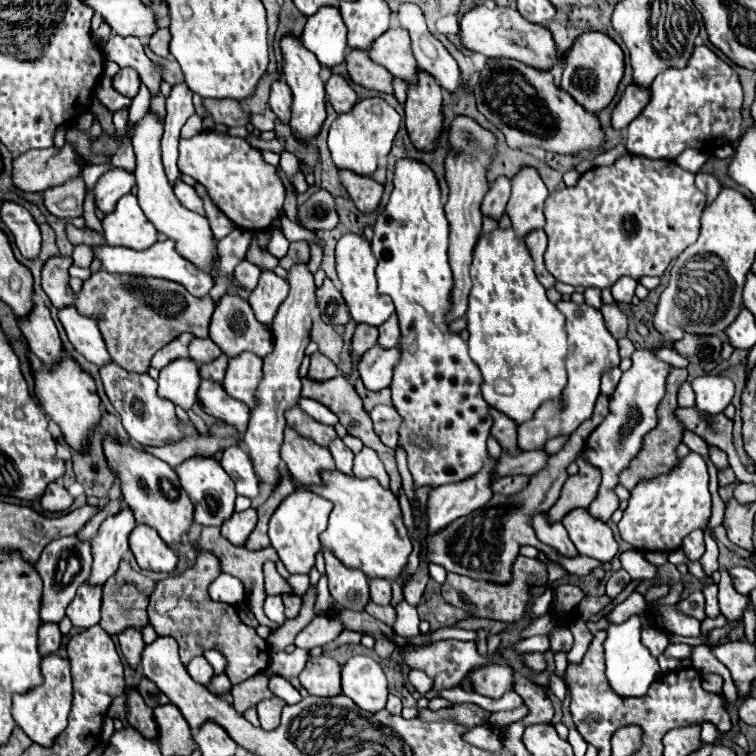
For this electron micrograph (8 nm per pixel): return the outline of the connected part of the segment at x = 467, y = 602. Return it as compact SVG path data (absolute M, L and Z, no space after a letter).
M518 557L512 567L512 583L508 585L494 585L488 581L474 581L468 577L460 577L456 573L448 573L446 583L442 585L442 597L454 605L464 609L472 617L484 617L484 619L496 619L496 621L520 621L528 613L528 601L530 601L530 587L526 585L528 575L546 575L546 567L540 559L528 559Z

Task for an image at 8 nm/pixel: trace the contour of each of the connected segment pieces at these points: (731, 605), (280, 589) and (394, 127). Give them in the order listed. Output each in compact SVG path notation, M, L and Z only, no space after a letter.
M720 569L720 575L722 575L720 581L718 581L718 605L720 605L720 613L728 621L738 621L738 619L742 619L742 613L746 609L748 599L734 591L732 579L726 573L726 569Z
M270 561L264 565L264 587L266 587L266 595L290 593L290 585L278 575L276 565Z
M380 97L358 101L352 111L338 115L330 127L328 147L336 169L348 169L356 175L372 175L378 167L378 159L386 157L392 149L392 141L400 127L400 115Z

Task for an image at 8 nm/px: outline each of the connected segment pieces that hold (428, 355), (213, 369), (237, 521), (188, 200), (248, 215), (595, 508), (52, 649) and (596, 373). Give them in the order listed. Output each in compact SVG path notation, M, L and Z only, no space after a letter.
M398 159L394 171L394 191L390 195L386 213L378 215L374 225L372 253L378 259L378 293L392 297L402 333L400 361L394 365L394 375L390 383L392 405L402 417L398 429L398 447L406 451L408 469L414 477L416 487L430 489L474 477L488 459L486 441L492 427L492 415L480 391L480 371L476 363L468 357L468 345L460 339L458 333L450 331L446 321L446 315L450 313L450 293L454 285L446 249L448 221L444 217L442 195L432 169L414 159Z
M220 355L216 361L202 363L202 365L198 365L200 377L202 377L202 379L216 381L216 383L222 383L224 373L226 373L226 365L228 365L228 357L226 357L226 355Z
M246 509L242 513L234 513L226 525L222 525L222 535L232 543L232 545L244 545L252 529L256 527L256 509Z
M178 181L178 183L174 185L174 193L176 193L178 201L180 201L184 207L188 207L190 211L196 211L196 213L204 215L204 203L202 203L202 199L198 197L198 193L194 191L194 187Z
M200 131L190 139L180 139L178 167L184 175L194 177L208 193L210 201L240 229L268 229L284 203L284 185L276 175L276 167L268 165L260 151L244 139L218 131Z
M656 347L634 351L632 367L622 373L618 387L610 395L608 415L590 433L590 437L586 441L586 451L582 457L592 467L600 469L600 473L602 473L602 483L600 483L598 495L588 505L588 513L598 521L608 521L610 515L618 509L620 499L614 491L618 485L618 475L620 475L620 471L624 471L630 465L632 457L636 457L636 453L640 453L644 435L658 425L658 405L666 393L668 369L670 369L670 365L656 357Z
M46 623L38 631L38 645L40 645L40 657L46 657L48 653L56 653L60 647L60 629L56 623Z
M560 301L556 303L560 313L566 317L566 333L568 341L574 345L574 351L568 355L568 385L564 389L564 407L560 407L556 401L542 405L534 417L520 425L518 429L518 449L520 451L532 451L542 449L542 445L560 435L570 435L582 421L586 421L592 415L596 397L600 395L600 375L618 365L618 345L616 339L610 335L610 331L604 325L604 317L600 311L596 311L590 305L576 305L574 301Z

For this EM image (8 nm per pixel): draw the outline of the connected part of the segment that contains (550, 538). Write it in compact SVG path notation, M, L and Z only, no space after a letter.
M540 513L540 515L534 515L534 529L536 529L536 535L542 543L554 547L560 555L564 557L576 557L578 551L574 547L574 543L570 541L568 537L568 531L562 523L554 523L554 525L548 525L546 519L546 513Z

